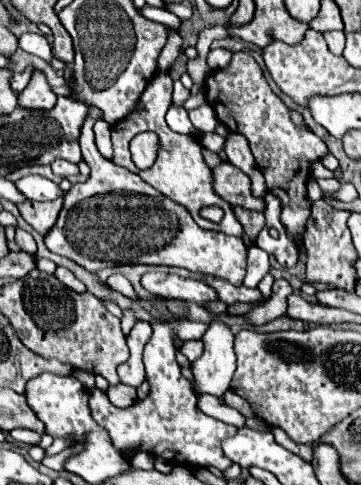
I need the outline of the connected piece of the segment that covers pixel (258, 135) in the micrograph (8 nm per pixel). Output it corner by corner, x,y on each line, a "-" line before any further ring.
235,52
231,62
227,64
227,68
211,70
207,80
205,80
205,98
213,106
213,110
217,114
217,120
229,132
237,132
237,134
243,134
247,138
247,142
251,146
251,152
255,156
255,166
265,176
267,192
275,194
281,200
281,222
283,222
287,234
295,240
297,250
299,250
299,258
303,258
303,250
299,248
299,238
305,232
305,224
311,216
311,206
313,206
313,201
309,200
309,196
307,196
307,181
311,178
311,164
315,160
321,160
325,154
329,154
325,142
319,136
315,136
309,128
301,128
291,120
289,108
271,92
267,80
263,78
263,72
261,72
259,64
249,54

